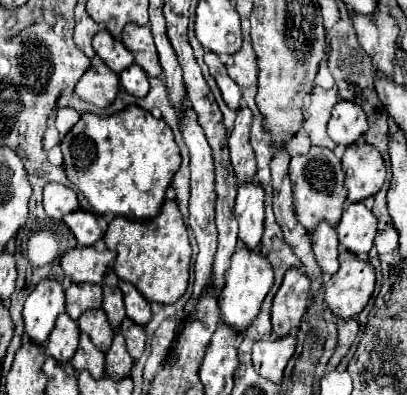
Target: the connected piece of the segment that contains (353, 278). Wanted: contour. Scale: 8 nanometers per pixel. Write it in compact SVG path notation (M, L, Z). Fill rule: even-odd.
M342 252L338 262L338 272L324 284L324 302L332 314L346 320L358 316L366 308L374 292L376 274L368 260L350 252Z

